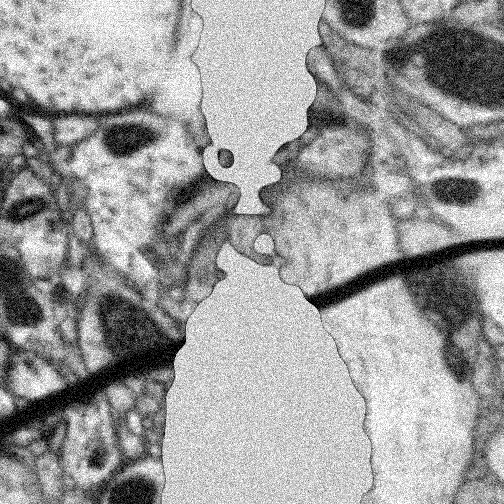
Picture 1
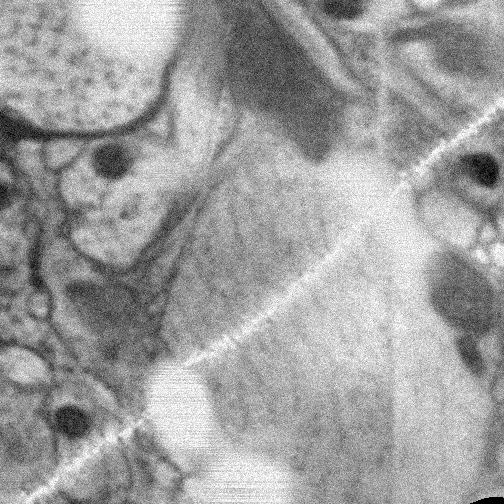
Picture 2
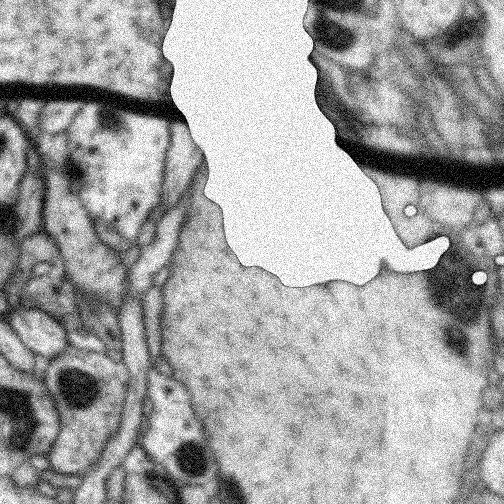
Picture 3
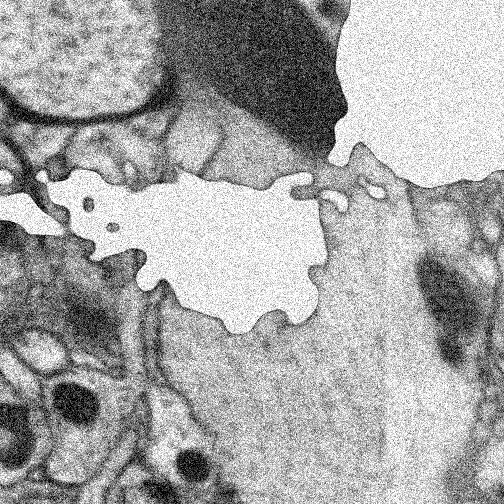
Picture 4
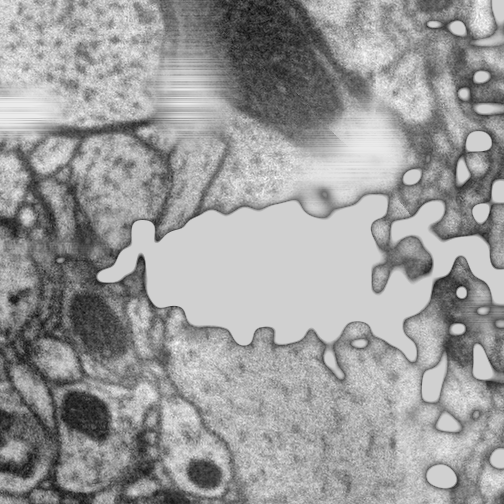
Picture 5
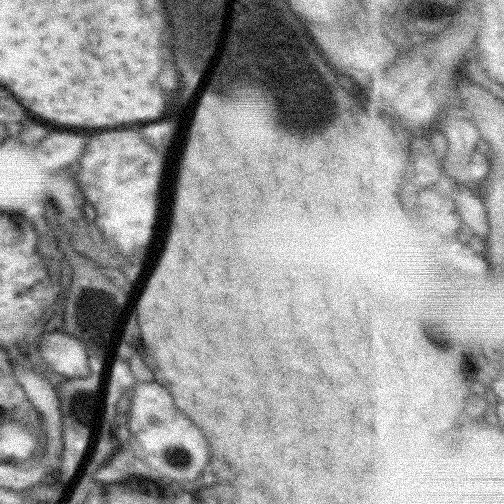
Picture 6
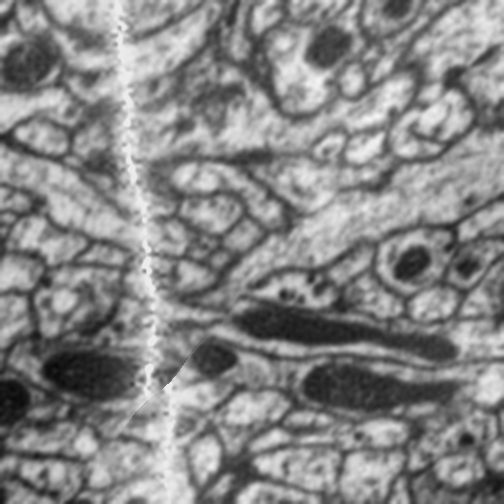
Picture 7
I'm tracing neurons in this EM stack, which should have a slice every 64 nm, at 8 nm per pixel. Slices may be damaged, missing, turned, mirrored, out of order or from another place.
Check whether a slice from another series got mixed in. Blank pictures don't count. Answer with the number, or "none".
7

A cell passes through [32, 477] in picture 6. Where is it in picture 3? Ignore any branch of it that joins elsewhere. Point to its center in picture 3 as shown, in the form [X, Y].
[6, 415]

